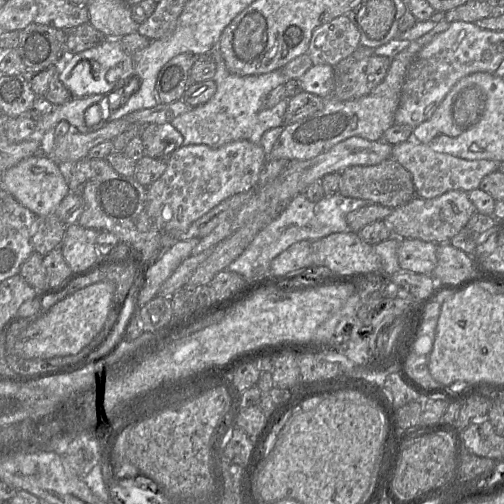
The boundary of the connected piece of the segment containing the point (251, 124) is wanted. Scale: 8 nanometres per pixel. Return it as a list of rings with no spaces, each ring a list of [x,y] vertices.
[[[218,48],[210,53],[216,63],[213,80],[217,90],[205,104],[175,117],[170,123],[183,136],[183,145],[203,144],[211,148],[219,148],[230,142],[248,140],[259,143],[262,135],[271,128],[284,124],[284,116],[289,99],[283,99],[273,108],[265,107],[265,97],[275,87],[285,84],[287,79],[282,69],[264,74],[240,76],[228,71]]]

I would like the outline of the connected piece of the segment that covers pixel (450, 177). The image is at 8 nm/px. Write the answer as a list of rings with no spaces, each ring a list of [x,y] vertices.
[[[409,139],[392,146],[391,158],[400,163],[412,176],[416,197],[430,199],[438,197],[451,190],[470,192],[479,188],[482,179],[499,170],[502,162],[494,160],[466,160],[447,153],[435,151],[430,146]]]

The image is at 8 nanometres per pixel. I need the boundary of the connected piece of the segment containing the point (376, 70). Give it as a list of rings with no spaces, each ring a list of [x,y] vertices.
[[[353,55],[336,64],[332,97],[341,101],[358,99],[371,93],[385,78],[391,59],[370,55],[357,59]]]

